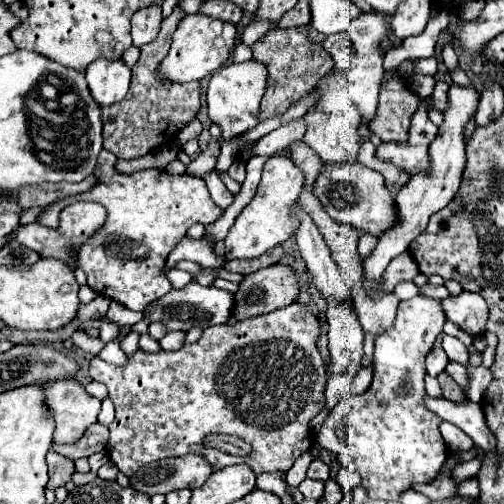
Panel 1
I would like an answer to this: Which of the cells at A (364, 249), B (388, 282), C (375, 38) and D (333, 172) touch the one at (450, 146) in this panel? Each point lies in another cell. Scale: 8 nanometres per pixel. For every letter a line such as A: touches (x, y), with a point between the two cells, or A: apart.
A: touches (372, 251)
B: touches (389, 264)
C: apart
D: touches (397, 215)

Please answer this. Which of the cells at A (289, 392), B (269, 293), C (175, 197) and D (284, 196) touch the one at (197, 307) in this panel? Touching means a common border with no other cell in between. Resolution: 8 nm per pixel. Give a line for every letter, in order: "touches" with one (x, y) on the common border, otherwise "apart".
A: touches (217, 324)
B: touches (233, 307)
C: touches (158, 299)
D: apart

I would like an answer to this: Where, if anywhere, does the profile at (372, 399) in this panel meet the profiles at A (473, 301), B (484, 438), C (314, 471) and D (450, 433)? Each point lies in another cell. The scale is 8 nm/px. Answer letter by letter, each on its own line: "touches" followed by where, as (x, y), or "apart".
A: touches (442, 310)
B: touches (431, 410)
C: apart
D: touches (443, 438)

